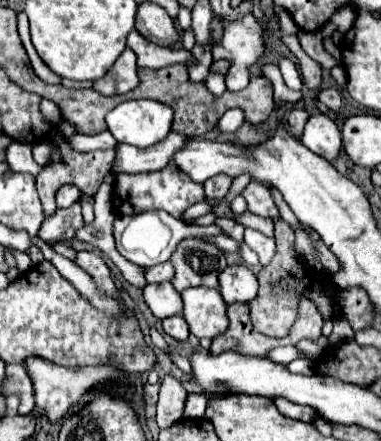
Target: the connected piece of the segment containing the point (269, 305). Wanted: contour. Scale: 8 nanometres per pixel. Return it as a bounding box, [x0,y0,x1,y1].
[248,218,342,338]

